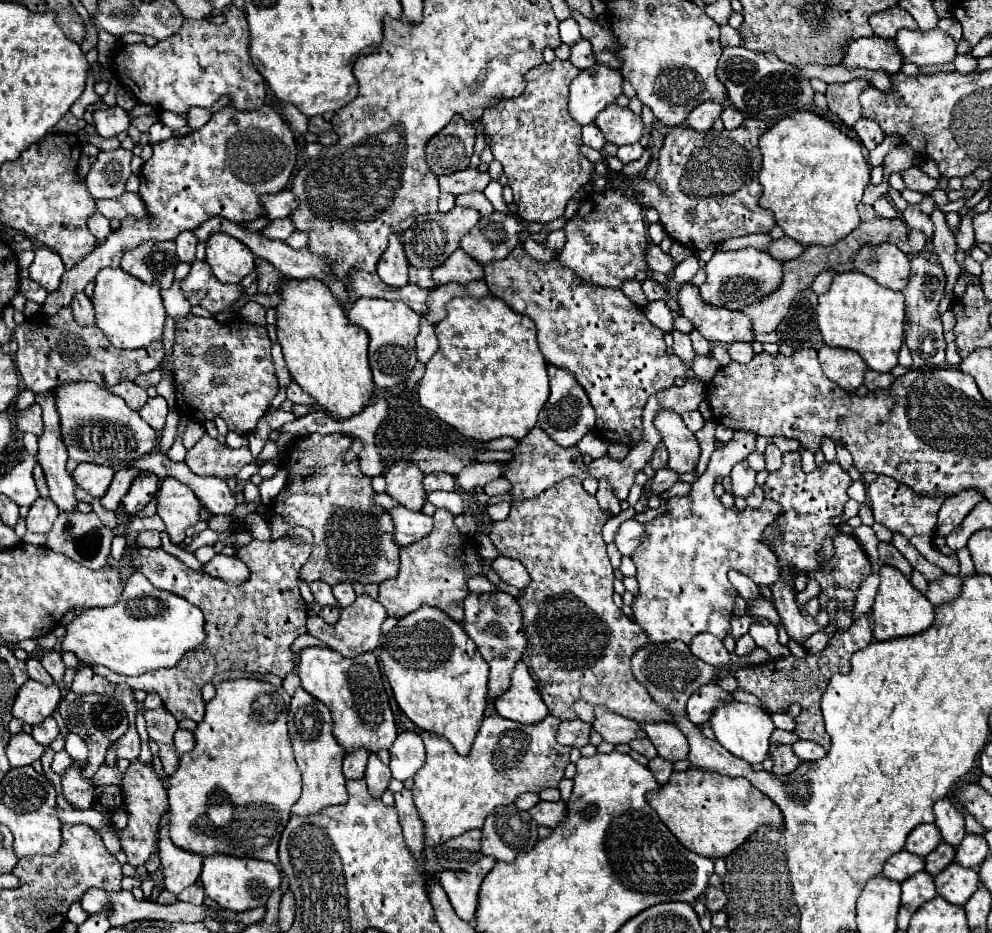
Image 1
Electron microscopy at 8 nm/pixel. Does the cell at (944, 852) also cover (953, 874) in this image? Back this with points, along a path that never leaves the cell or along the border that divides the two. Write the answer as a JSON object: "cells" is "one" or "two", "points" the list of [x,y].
{"cells":"two","points":[[934,877],[954,861]]}

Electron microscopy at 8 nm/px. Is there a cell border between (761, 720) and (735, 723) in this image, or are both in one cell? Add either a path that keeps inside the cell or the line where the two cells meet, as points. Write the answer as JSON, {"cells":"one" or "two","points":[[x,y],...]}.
{"cells":"one","points":[[748,721]]}

